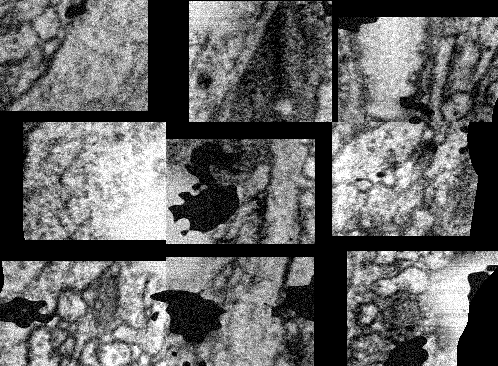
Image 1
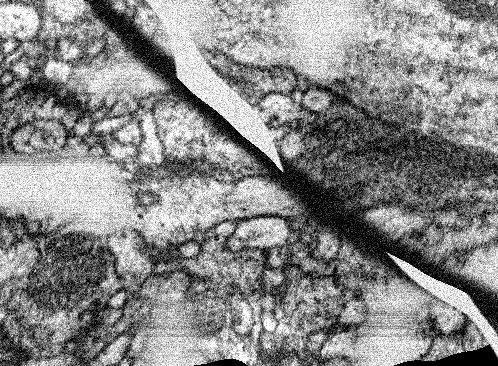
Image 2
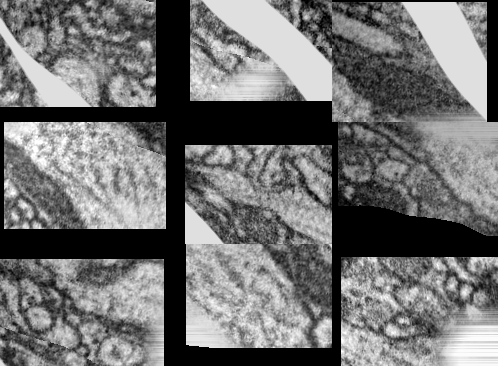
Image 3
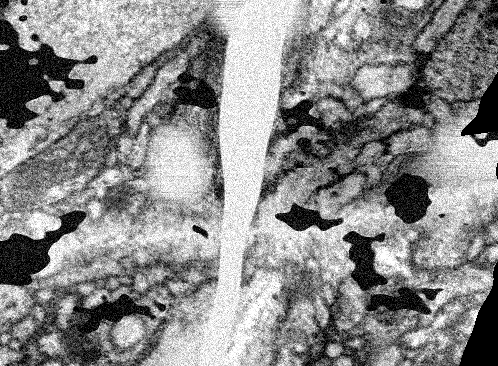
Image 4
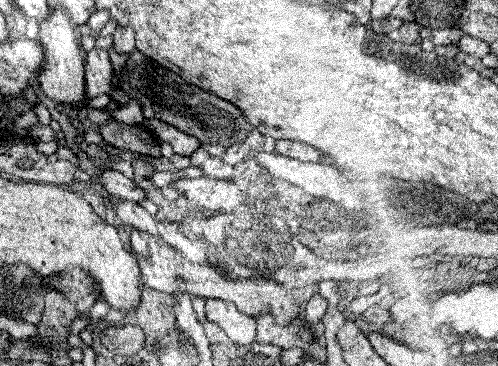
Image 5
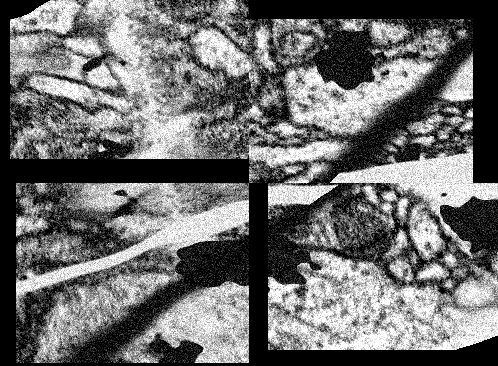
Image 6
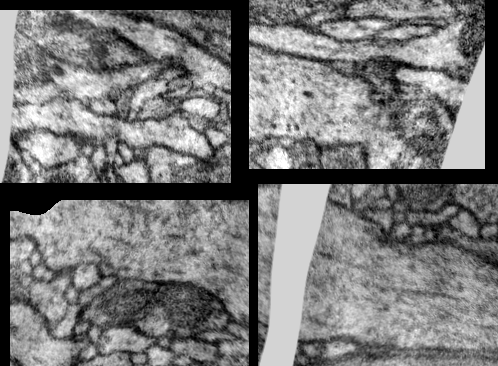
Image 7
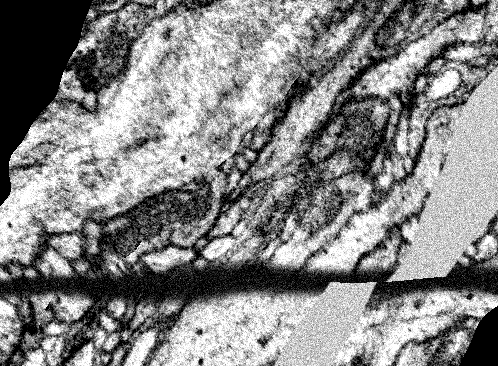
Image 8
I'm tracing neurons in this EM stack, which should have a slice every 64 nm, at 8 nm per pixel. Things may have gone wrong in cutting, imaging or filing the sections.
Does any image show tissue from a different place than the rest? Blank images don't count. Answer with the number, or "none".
none

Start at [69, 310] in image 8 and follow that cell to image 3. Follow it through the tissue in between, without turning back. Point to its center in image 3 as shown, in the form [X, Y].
[125, 91]

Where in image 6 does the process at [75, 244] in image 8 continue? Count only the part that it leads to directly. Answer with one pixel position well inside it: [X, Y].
[400, 268]

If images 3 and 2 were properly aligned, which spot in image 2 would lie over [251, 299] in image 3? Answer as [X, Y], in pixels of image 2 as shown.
[238, 7]

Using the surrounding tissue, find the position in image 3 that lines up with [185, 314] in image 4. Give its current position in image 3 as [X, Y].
[94, 310]

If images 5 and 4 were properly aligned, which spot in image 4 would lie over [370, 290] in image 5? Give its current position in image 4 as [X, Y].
[334, 46]

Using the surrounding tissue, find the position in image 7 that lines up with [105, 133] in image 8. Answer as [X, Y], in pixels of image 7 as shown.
[211, 221]

